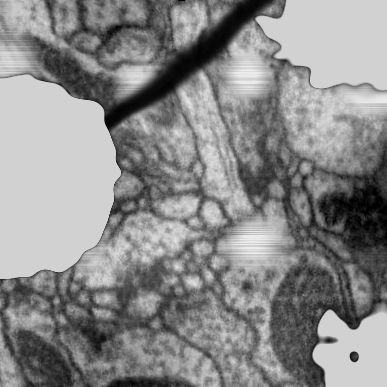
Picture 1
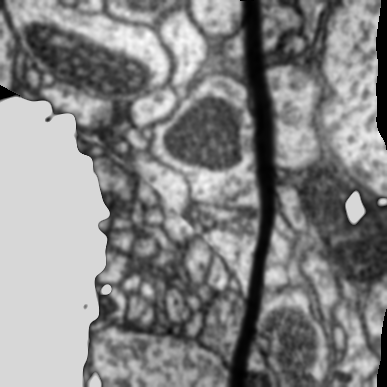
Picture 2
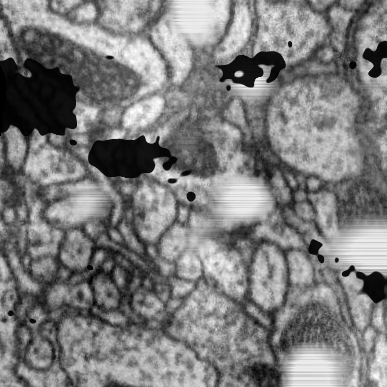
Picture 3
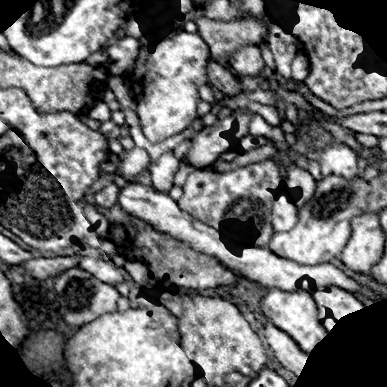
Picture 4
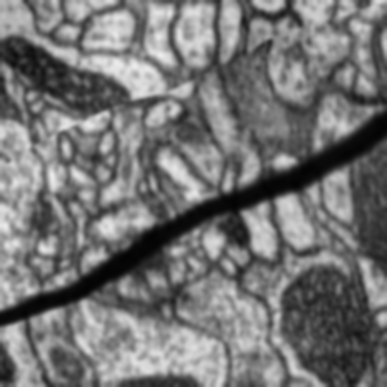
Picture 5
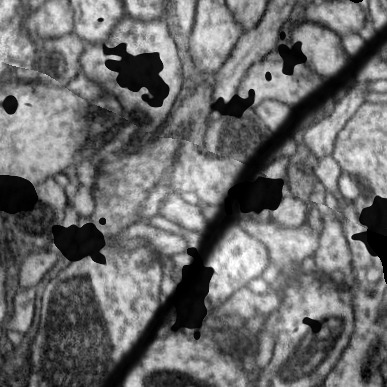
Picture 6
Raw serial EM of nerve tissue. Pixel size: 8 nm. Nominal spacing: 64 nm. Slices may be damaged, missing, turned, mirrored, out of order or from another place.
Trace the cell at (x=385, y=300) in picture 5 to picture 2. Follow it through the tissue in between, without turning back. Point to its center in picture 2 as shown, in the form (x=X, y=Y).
(x=317, y=267)

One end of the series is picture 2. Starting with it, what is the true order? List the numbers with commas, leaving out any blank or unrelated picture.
2, 3, 5, 1, 4, 6

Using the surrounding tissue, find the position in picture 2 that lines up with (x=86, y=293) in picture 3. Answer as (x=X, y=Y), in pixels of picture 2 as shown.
(x=117, y=301)

